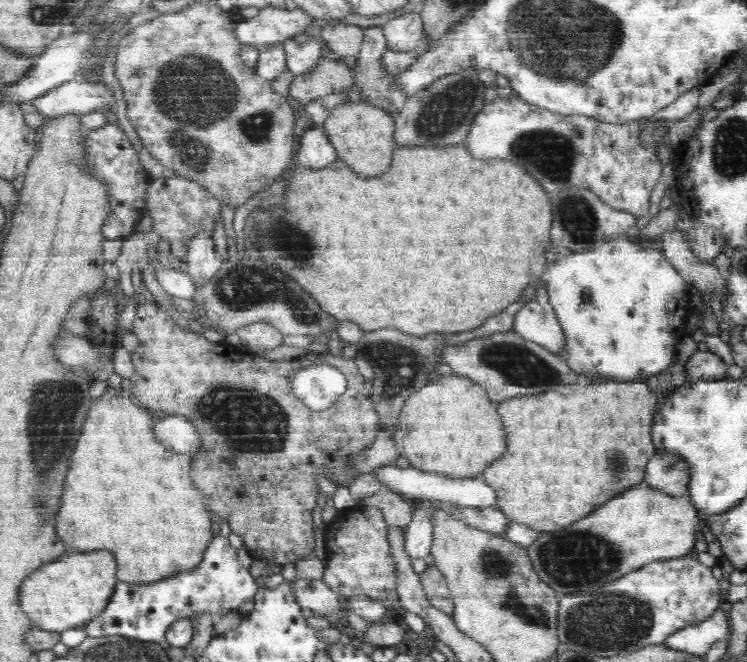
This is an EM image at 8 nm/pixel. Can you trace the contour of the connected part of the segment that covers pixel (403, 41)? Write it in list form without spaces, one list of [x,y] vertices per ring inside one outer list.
[[[408,12],[389,20],[382,30],[389,50],[414,51],[423,36],[423,22],[418,13]]]

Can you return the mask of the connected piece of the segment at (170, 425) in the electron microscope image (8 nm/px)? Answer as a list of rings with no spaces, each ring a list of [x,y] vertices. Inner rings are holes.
[[[166,415],[154,422],[154,435],[168,450],[189,455],[200,448],[198,432],[192,422],[182,415]]]

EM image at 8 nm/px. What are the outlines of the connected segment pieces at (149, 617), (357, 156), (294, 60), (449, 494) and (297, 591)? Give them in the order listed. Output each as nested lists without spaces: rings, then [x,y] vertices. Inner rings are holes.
[[[216,534],[209,544],[203,562],[195,571],[159,581],[144,585],[118,581],[114,595],[100,616],[84,625],[86,632],[96,638],[118,635],[160,642],[176,620],[185,618],[192,621],[196,614],[212,614],[219,618],[234,612],[243,613],[254,603],[258,592],[256,579],[239,562],[238,549],[220,534]]]
[[[351,101],[336,106],[322,127],[337,152],[337,158],[345,162],[360,176],[380,176],[384,170],[390,168],[392,160],[392,134],[395,121],[383,108],[376,108],[368,103]]]
[[[302,32],[294,39],[286,40],[284,49],[287,68],[292,75],[302,75],[311,72],[323,58],[321,41]]]
[[[393,463],[375,468],[373,472],[383,489],[391,490],[413,503],[431,503],[432,500],[435,500],[437,503],[448,504],[448,506],[456,504],[470,508],[498,507],[496,504],[496,491],[480,476],[476,476],[475,478],[450,479],[444,475],[436,475],[418,470],[412,466],[403,469]]]
[[[296,578],[290,584],[291,593],[301,608],[309,608],[320,616],[333,619],[344,615],[340,610],[339,597],[322,583],[322,579]]]

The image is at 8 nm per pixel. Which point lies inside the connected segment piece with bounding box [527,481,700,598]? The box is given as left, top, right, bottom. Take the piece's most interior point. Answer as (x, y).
(644, 525)

